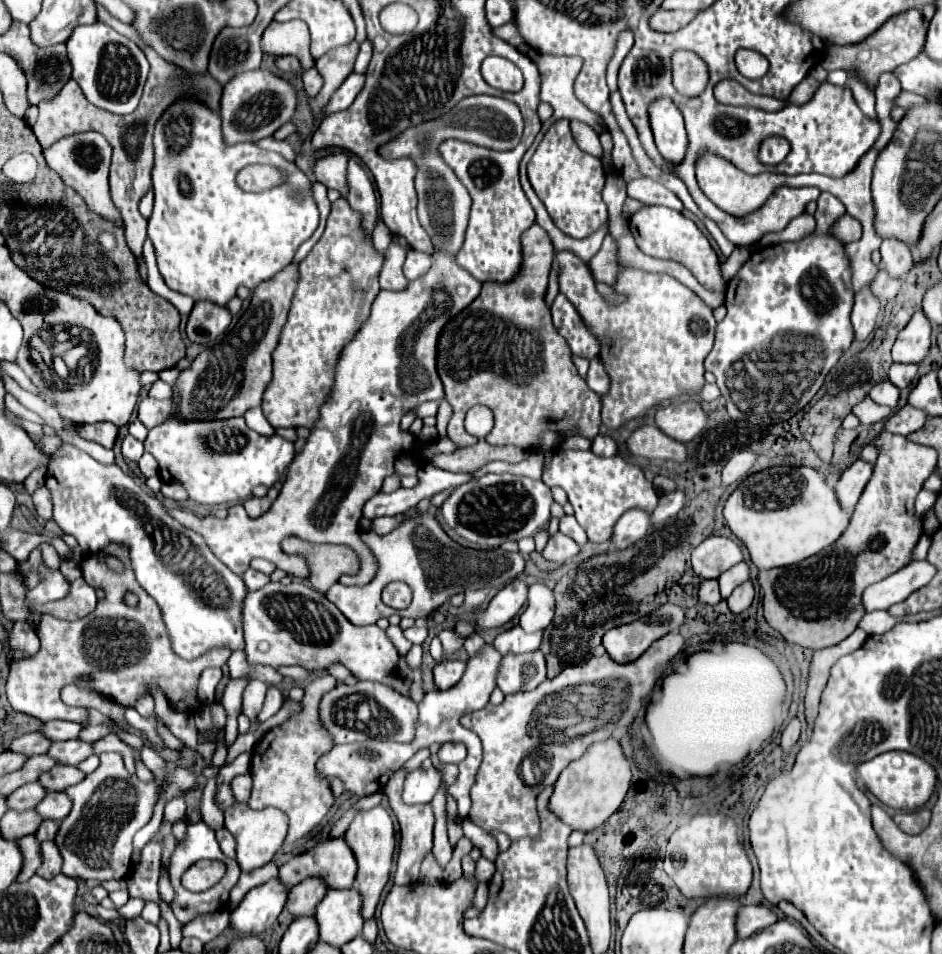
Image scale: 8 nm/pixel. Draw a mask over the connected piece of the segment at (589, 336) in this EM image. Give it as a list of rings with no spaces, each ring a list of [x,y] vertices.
[[[558,294],[554,298],[552,322],[554,322],[554,328],[570,344],[574,356],[580,356],[586,360],[592,360],[598,356],[598,352],[600,352],[598,340],[594,338],[592,332],[588,332],[580,314],[576,312],[576,308],[570,304],[570,300],[564,294]]]

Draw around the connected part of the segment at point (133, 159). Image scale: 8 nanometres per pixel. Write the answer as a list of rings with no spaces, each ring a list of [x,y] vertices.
[[[98,6],[98,20],[108,24],[116,32],[132,38],[148,56],[150,74],[148,74],[148,82],[144,86],[144,96],[140,100],[140,108],[136,108],[136,112],[132,112],[132,116],[112,116],[112,112],[104,112],[102,108],[88,104],[88,100],[84,100],[84,94],[80,92],[80,86],[74,80],[68,80],[68,84],[60,90],[60,94],[52,102],[39,104],[39,118],[36,120],[34,134],[36,134],[38,142],[42,144],[42,148],[52,146],[54,142],[58,142],[66,136],[72,136],[78,132],[88,132],[88,130],[100,132],[110,142],[110,146],[114,150],[112,152],[112,166],[110,166],[112,198],[114,198],[114,204],[116,204],[116,208],[120,208],[122,218],[124,218],[126,242],[136,258],[141,258],[147,237],[147,219],[142,218],[142,214],[138,212],[138,202],[152,188],[152,178],[150,178],[152,174],[150,172],[152,172],[152,160],[154,160],[154,148],[152,148],[154,124],[160,118],[160,112],[164,112],[164,108],[168,108],[180,96],[194,96],[196,100],[210,106],[212,110],[218,110],[222,86],[216,84],[216,80],[212,80],[210,74],[188,74],[188,72],[176,68],[174,64],[168,64],[164,58],[160,58],[156,52],[152,52],[152,48],[148,48],[140,42],[140,38],[136,36],[136,30],[130,24],[116,20],[114,16],[110,16],[110,12],[106,12],[106,8]]]

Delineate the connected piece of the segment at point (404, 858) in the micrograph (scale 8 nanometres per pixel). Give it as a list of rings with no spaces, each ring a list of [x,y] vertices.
[[[398,770],[390,776],[388,784],[384,786],[384,794],[388,796],[390,800],[390,808],[392,812],[396,814],[398,818],[398,824],[400,824],[400,834],[402,834],[402,840],[400,840],[400,852],[398,852],[398,862],[396,862],[396,876],[394,876],[394,884],[410,884],[410,882],[416,882],[418,880],[418,874],[420,874],[420,864],[422,864],[422,858],[426,852],[432,850],[432,828],[434,828],[434,812],[432,812],[432,806],[430,804],[404,804],[404,800],[400,798],[402,796],[402,782],[404,782],[404,772]]]

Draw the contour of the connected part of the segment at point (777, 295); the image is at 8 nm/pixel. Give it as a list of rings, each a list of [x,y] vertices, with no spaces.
[[[822,192],[818,198],[818,208],[816,208],[816,228],[812,234],[808,234],[806,238],[802,238],[800,242],[782,242],[776,246],[764,246],[752,252],[752,256],[742,264],[742,268],[738,270],[738,274],[732,278],[732,284],[736,286],[734,294],[726,296],[726,308],[728,314],[726,318],[718,324],[716,328],[716,344],[712,348],[712,352],[706,358],[706,370],[712,372],[716,376],[716,384],[726,400],[726,410],[734,420],[752,420],[756,424],[778,424],[784,420],[790,420],[798,410],[802,410],[812,398],[814,394],[820,390],[820,386],[824,384],[826,374],[830,372],[830,368],[838,362],[838,358],[842,356],[844,350],[850,348],[852,340],[854,340],[854,330],[852,330],[852,322],[850,322],[850,312],[852,312],[852,304],[854,304],[854,290],[852,290],[852,268],[850,268],[850,260],[844,252],[844,242],[840,242],[830,230],[832,226],[838,222],[838,218],[842,218],[846,214],[844,204],[828,194]]]

